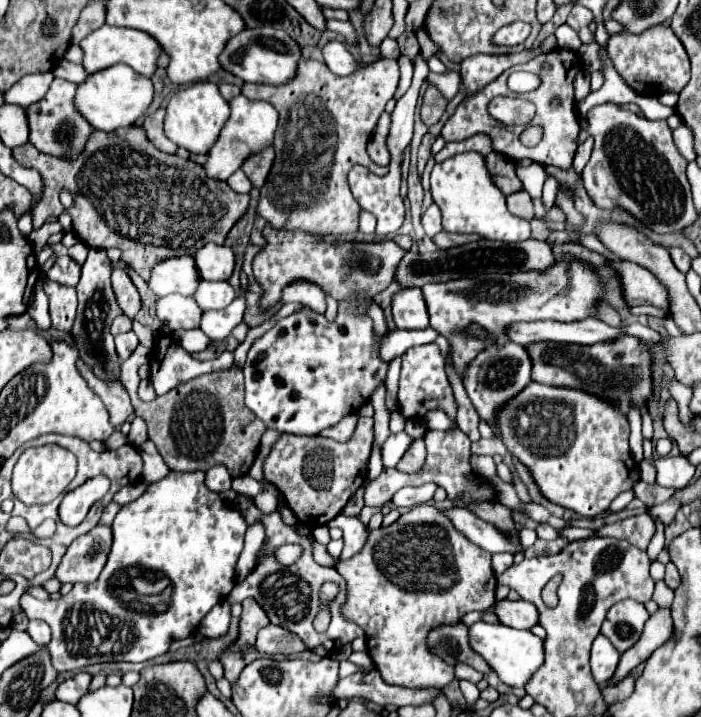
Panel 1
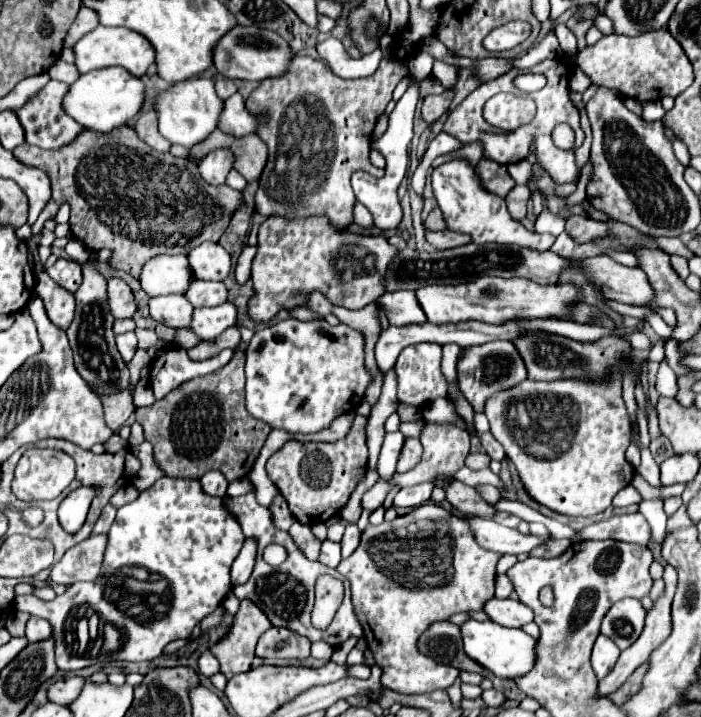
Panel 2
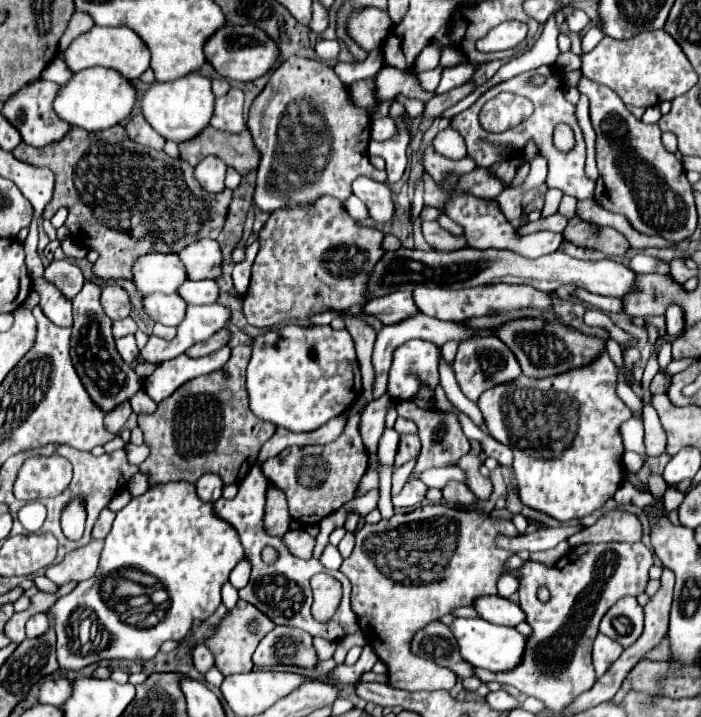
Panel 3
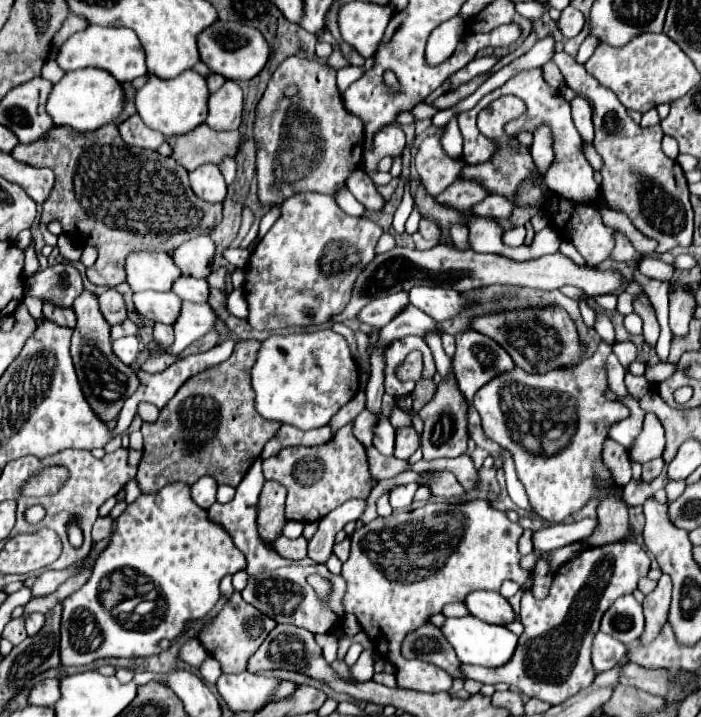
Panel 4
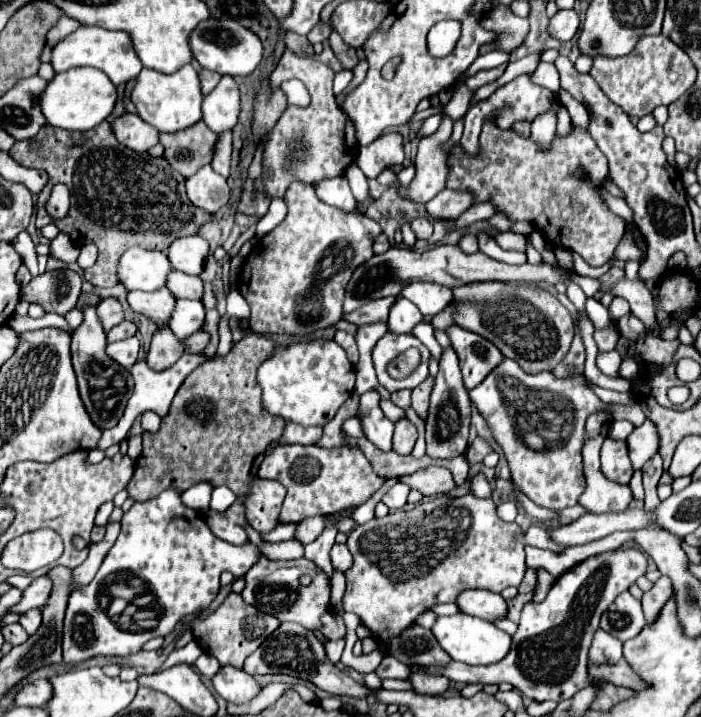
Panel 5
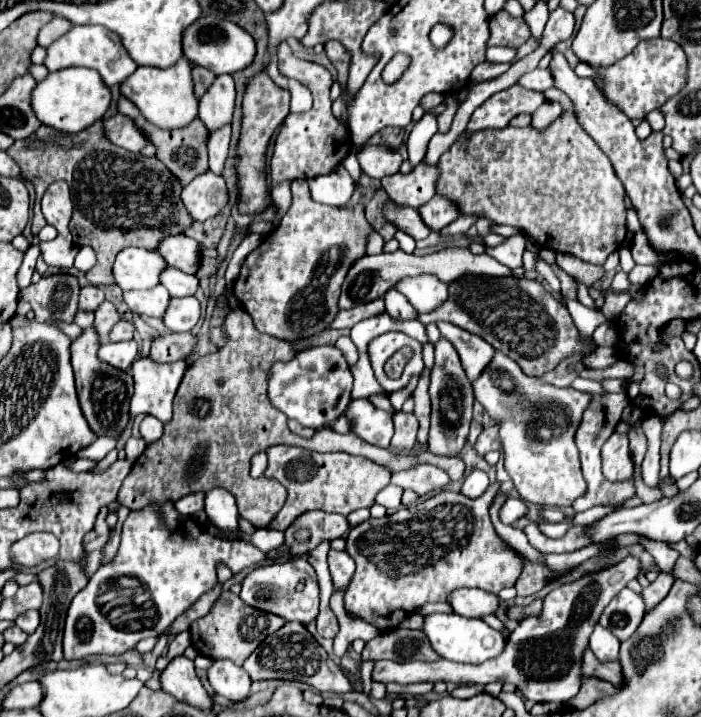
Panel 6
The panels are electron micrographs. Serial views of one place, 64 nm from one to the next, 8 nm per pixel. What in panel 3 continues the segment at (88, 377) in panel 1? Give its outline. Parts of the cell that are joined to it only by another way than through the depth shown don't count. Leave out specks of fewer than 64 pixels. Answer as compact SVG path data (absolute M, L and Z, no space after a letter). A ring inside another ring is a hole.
M124 402L124 404L116 406L112 412L108 412L108 414L106 414L104 424L106 424L106 428L108 428L112 434L118 434L118 432L122 430L122 426L124 426L124 422L128 420L128 416L130 416L130 414L132 414L130 402Z

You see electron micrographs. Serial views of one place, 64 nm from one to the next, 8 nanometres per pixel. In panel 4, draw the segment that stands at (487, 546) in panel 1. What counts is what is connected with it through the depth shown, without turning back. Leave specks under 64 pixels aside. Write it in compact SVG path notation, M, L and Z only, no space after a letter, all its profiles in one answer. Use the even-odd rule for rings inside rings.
M598 518L560 522L560 524L554 524L554 526L534 532L532 542L534 542L534 548L538 548L538 550L554 550L560 546L568 546L568 544L586 540L588 536L594 534L596 528L598 528Z

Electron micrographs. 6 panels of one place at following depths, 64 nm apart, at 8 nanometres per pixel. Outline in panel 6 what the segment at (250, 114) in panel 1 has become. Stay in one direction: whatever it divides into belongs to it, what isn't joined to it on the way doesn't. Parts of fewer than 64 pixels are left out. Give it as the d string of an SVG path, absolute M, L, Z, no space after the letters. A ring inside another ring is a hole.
M230 74L216 76L206 94L198 102L198 116L208 130L216 130L232 122L234 100L236 100L236 90L232 76ZM210 170L196 176L188 186L184 186L180 200L194 222L204 222L216 216L228 202L228 190L222 176Z

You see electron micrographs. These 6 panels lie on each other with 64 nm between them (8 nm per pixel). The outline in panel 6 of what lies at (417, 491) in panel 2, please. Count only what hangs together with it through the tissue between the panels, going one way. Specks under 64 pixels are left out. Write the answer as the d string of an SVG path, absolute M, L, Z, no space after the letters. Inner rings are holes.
M388 484L388 488L382 488L376 494L376 504L382 504L384 508L398 508L400 506L402 488L396 488L394 484Z

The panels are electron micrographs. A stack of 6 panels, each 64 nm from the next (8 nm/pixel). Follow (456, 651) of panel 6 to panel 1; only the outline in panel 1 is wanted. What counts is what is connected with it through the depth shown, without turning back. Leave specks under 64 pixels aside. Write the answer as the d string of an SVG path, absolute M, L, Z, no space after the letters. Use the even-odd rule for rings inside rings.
M478 620L468 626L468 640L470 648L474 648L474 652L480 654L486 664L498 674L498 678L508 686L524 686L544 662L544 642L530 630L516 630L504 624L486 624Z

